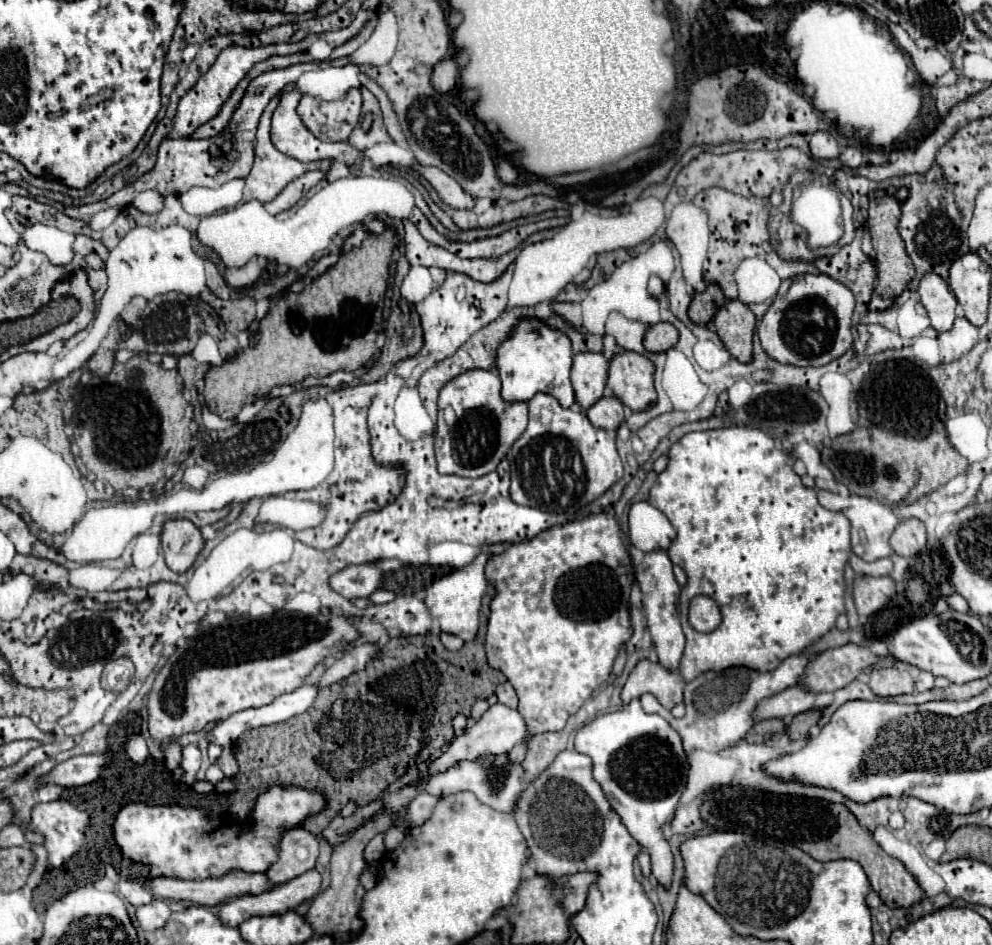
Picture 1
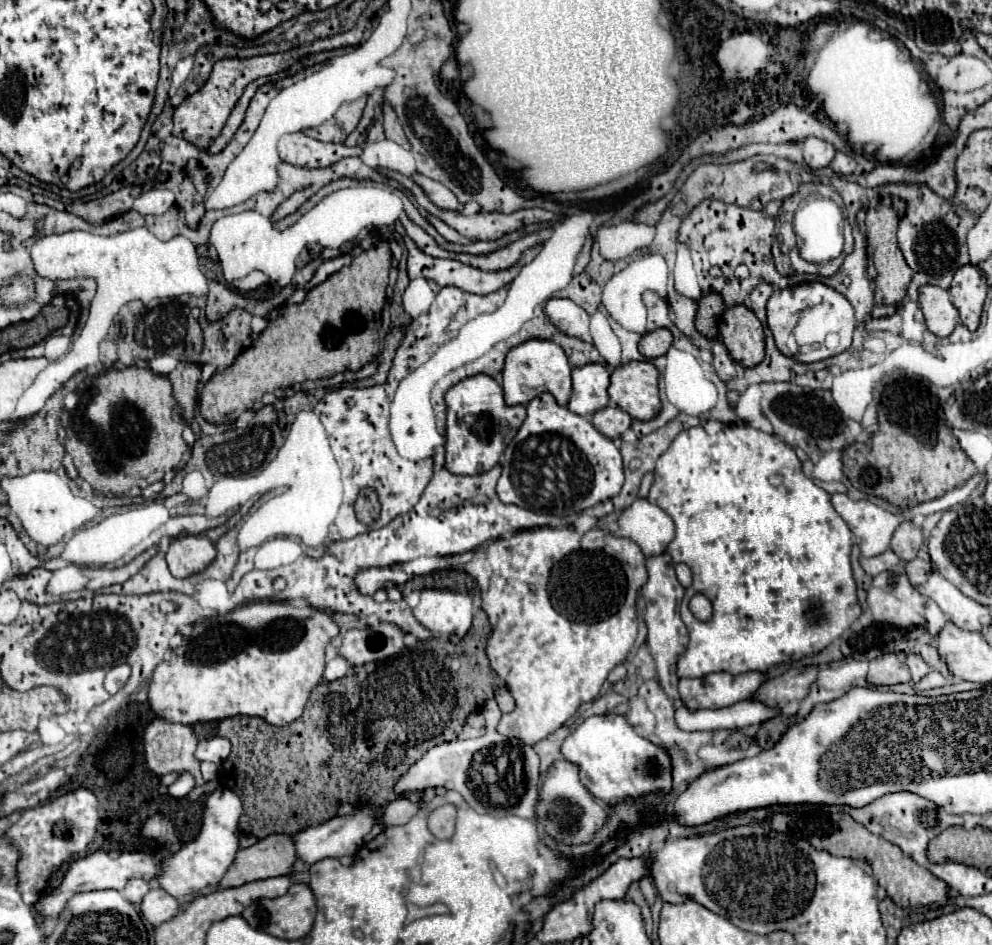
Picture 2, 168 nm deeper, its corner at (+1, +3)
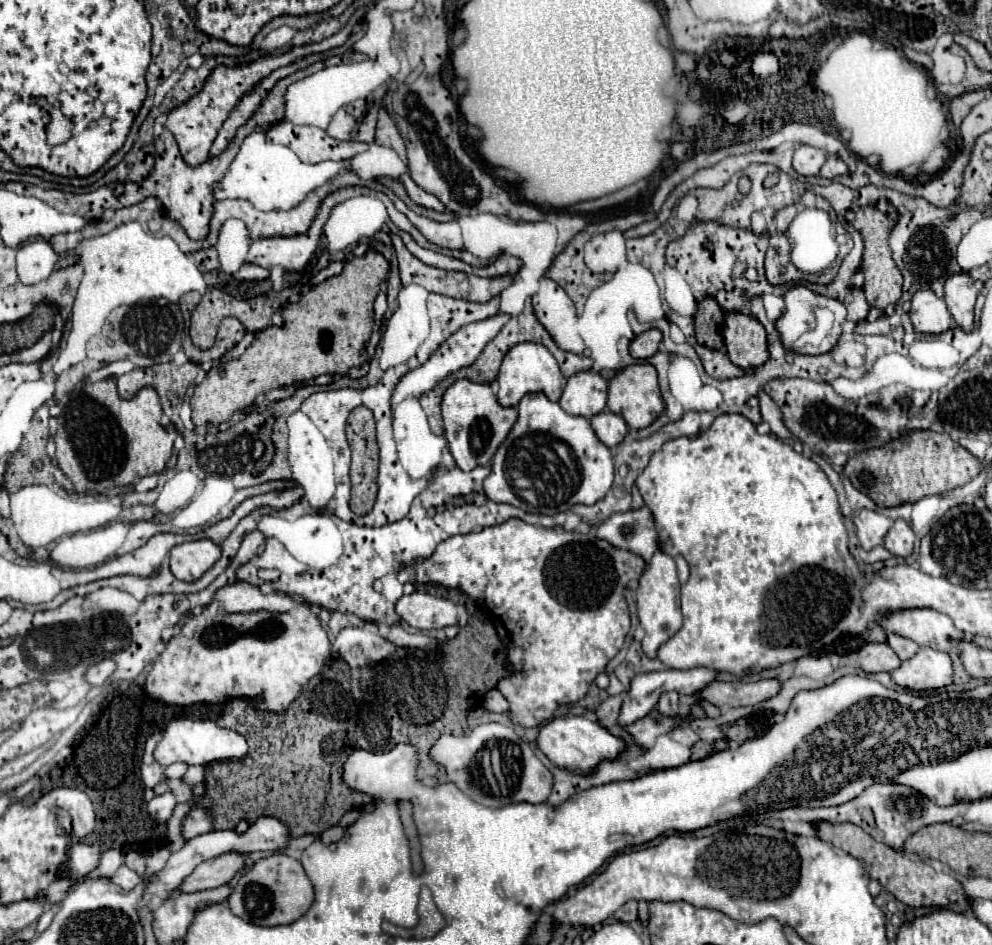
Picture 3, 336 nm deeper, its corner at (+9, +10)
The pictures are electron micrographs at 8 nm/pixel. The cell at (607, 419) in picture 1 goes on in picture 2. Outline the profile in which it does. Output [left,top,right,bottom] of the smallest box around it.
[592,407,630,439]

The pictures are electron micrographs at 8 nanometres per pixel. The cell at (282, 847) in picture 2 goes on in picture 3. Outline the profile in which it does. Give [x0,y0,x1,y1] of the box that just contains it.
[178,854,244,892]

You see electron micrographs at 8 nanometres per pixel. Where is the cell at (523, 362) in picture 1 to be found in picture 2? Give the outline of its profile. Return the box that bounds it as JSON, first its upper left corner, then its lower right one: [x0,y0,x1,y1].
[504,339,572,405]

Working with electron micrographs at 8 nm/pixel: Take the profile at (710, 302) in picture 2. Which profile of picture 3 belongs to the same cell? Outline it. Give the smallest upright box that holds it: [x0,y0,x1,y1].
[694,298,724,350]

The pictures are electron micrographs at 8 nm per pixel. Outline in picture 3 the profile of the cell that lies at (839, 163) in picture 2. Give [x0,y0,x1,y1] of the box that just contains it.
[820,154,848,180]

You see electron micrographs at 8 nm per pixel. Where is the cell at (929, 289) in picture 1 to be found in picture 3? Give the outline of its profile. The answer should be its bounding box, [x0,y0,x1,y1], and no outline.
[910,290,952,334]

